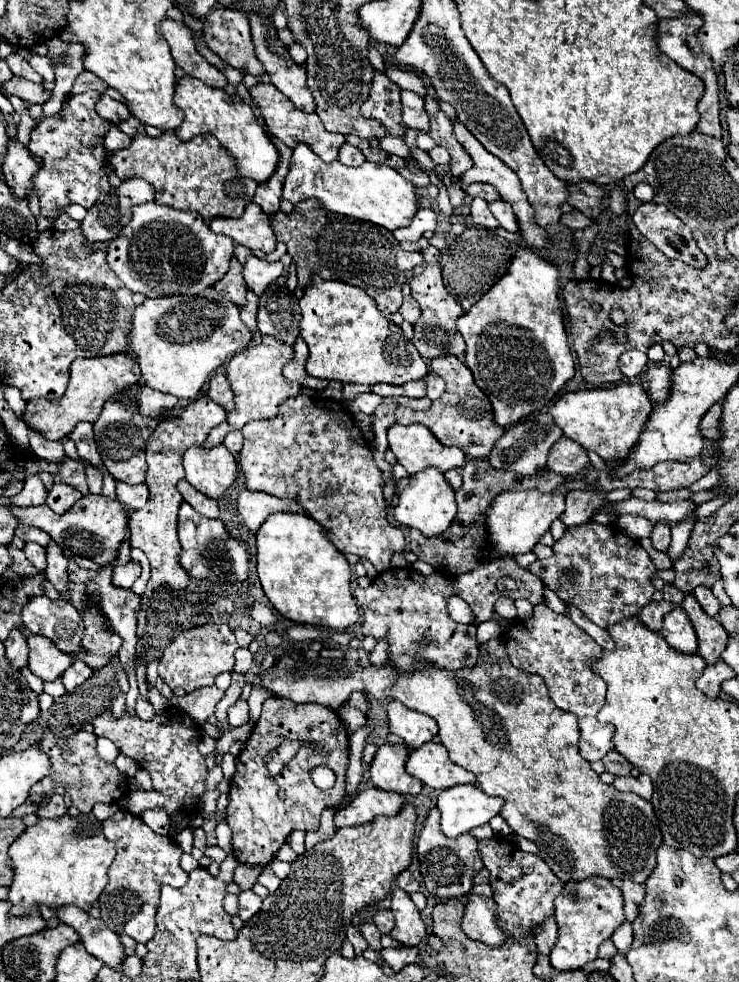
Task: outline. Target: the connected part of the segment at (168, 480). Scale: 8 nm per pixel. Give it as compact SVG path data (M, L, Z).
M201 395L199 399L189 403L179 415L163 419L147 441L145 455L147 455L149 469L147 469L145 483L149 487L149 499L143 509L135 511L129 517L129 527L131 527L129 543L131 547L139 547L141 551L145 551L145 555L149 557L153 589L159 589L161 585L169 585L173 587L175 595L179 595L179 591L185 591L185 585L189 583L187 571L179 565L181 545L177 539L177 513L183 503L183 497L177 491L177 481L185 477L183 453L193 445L203 445L209 431L215 425L221 425L225 417L227 417L227 411L219 403L211 401L207 395Z

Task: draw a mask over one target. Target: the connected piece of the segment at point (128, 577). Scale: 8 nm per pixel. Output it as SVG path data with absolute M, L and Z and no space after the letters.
M129 561L127 565L115 565L113 583L129 589L141 575L141 565L137 561Z

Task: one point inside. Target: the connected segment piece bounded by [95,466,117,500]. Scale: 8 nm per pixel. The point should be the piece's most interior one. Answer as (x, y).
(109, 484)

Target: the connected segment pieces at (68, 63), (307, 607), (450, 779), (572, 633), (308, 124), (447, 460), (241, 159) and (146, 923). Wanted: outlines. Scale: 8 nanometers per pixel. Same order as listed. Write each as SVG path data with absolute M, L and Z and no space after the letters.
M59 37L49 39L47 47L49 47L47 55L55 61L57 69L55 69L55 89L51 91L51 99L43 105L43 117L61 109L65 95L71 91L73 79L83 71L83 53L85 53L83 45L77 43L65 45Z
M273 513L257 531L257 575L271 605L287 619L303 625L323 625L331 629L345 629L357 623L357 603L351 593L351 567L345 555L329 543L323 525L299 513Z
M433 741L409 753L405 771L433 789L449 789L461 783L475 783L475 775L451 763L447 749Z
M535 605L533 617L529 621L515 621L511 631L509 629L505 631L503 641L507 645L511 663L525 673L541 675L545 679L553 703L559 709L571 711L577 717L581 729L579 751L583 759L591 763L603 759L613 749L615 729L613 725L603 725L597 721L597 713L605 703L607 685L601 677L597 677L591 671L589 659L599 657L601 647L585 631L581 631L569 617L551 611L547 605Z
M271 83L267 85L255 85L249 89L253 101L257 101L263 117L265 117L265 123L267 123L267 129L273 137L281 139L285 145L289 145L291 149L297 145L297 143L305 143L309 145L325 163L333 163L337 159L337 151L339 147L345 143L345 137L341 133L331 133L331 131L325 131L323 129L323 123L321 119L317 117L317 113L307 113L307 111L299 111L297 107L293 107L293 103L281 95L277 91L277 87L273 87Z
M395 423L387 437L389 449L409 475L419 473L425 467L437 467L445 473L447 469L465 465L465 453L461 453L461 449L441 445L423 425L401 427Z
M185 75L177 83L173 103L185 113L185 121L181 123L181 127L175 129L181 141L189 141L199 133L209 133L217 137L217 141L233 155L239 175L255 179L257 183L265 181L265 177L269 177L269 173L273 173L273 169L277 167L279 153L275 145L269 141L267 133L261 129L261 125L257 125L253 111L249 111L249 105L233 101L233 97L227 95L225 91L213 89L189 75Z
M121 809L103 821L103 833L115 843L117 855L109 869L109 883L99 897L101 919L115 933L125 933L137 943L147 943L155 935L155 911L161 887L183 887L187 883L187 873L179 865L183 851L175 839L151 831L141 817Z

